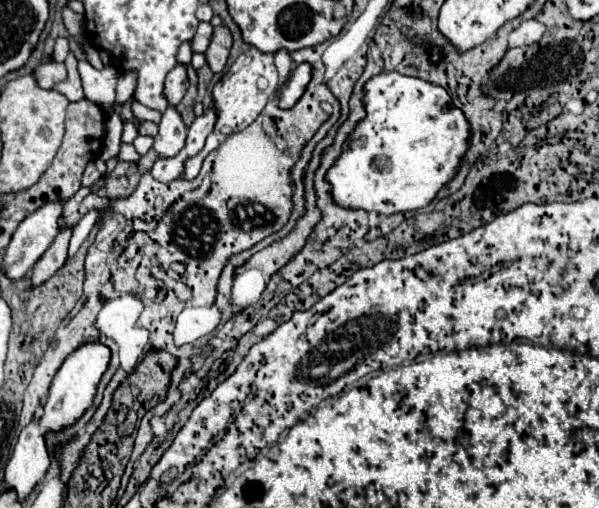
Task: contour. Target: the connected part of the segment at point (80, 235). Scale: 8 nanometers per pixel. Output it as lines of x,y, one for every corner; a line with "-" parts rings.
94,208
94,210
90,210
90,212
74,226
74,234
72,234
70,248
68,248
68,254
70,254
70,256
74,256
74,254
78,252
78,248
80,248
80,244
88,238
92,226
98,222
98,216
100,216
100,212
98,212
98,208

